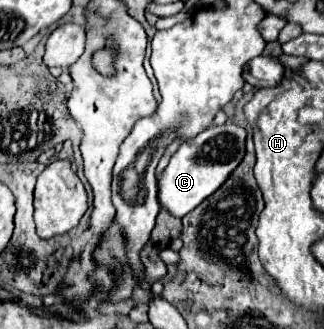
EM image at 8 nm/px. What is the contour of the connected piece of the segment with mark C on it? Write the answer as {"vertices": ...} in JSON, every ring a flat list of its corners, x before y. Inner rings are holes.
{"vertices":[[227,121,225,125,207,127,197,137,183,141,157,181,161,207,167,209,173,217,183,217,213,191,217,191,217,187,221,187,237,163,241,163,245,155,245,135,245,129]]}

